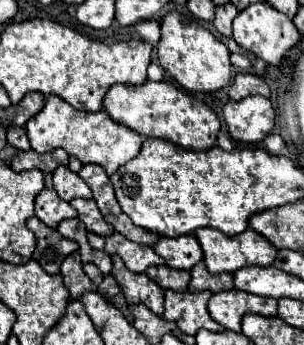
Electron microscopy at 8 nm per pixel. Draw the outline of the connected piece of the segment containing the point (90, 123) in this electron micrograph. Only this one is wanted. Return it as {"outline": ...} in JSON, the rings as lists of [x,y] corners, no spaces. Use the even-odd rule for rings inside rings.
{"outline":[[[48,96],[44,108],[30,118],[26,124],[26,134],[32,150],[36,152],[52,152],[54,148],[64,148],[70,156],[76,156],[82,164],[98,164],[106,170],[106,174],[114,174],[122,164],[138,156],[142,146],[142,136],[134,134],[128,126],[124,128],[120,122],[114,122],[106,110],[98,112],[82,112],[72,108],[58,96]]]}

